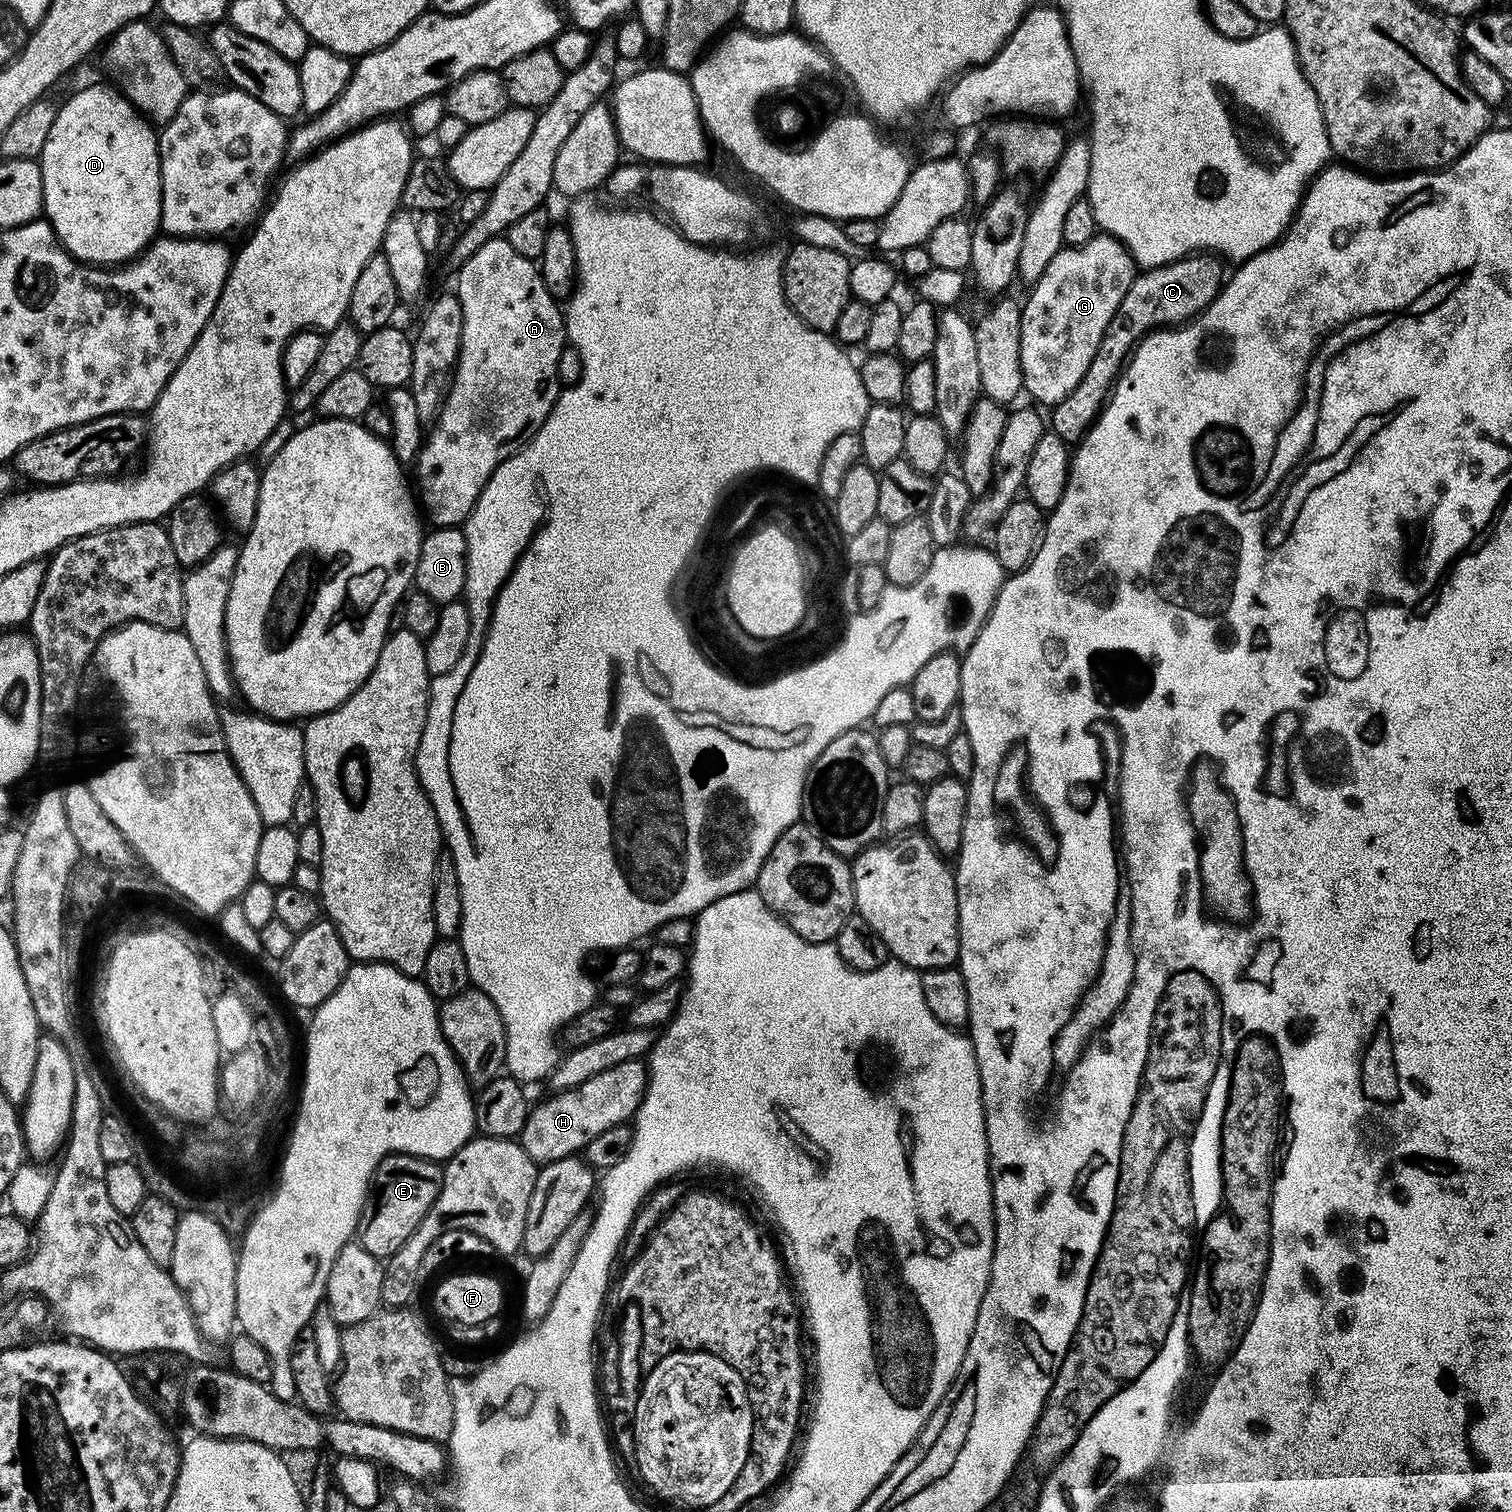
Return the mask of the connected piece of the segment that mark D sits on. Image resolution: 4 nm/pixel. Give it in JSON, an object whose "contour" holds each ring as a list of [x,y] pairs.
{"contour":[[[92,84],[81,92],[76,92],[65,104],[61,103],[56,110],[54,126],[50,126],[50,134],[46,134],[46,142],[42,146],[42,154],[38,163],[42,170],[42,194],[44,195],[43,215],[46,217],[62,247],[81,264],[93,266],[119,266],[135,260],[160,232],[160,211],[162,210],[162,190],[160,189],[160,141],[155,127],[137,112],[124,93],[115,87],[107,88],[104,84]]]}

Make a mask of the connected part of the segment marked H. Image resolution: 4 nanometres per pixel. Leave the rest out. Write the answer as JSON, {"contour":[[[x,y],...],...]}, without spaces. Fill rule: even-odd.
{"contour":[[[643,1059],[610,1066],[610,1070],[594,1074],[590,1082],[582,1082],[582,1086],[574,1086],[565,1092],[556,1092],[537,1108],[535,1105],[526,1118],[526,1126],[522,1126],[518,1143],[538,1166],[583,1153],[587,1144],[598,1134],[610,1127],[628,1124],[635,1117],[646,1089],[648,1066]]]}

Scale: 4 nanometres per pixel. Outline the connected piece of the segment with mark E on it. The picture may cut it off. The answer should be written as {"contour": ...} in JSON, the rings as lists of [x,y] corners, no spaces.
{"contour":[[[393,1154],[380,1161],[374,1173],[374,1200],[376,1209],[372,1217],[361,1219],[358,1225],[358,1242],[370,1254],[374,1254],[381,1262],[398,1254],[402,1246],[406,1246],[406,1238],[418,1230],[422,1218],[434,1206],[438,1194],[442,1190],[444,1169],[437,1161],[425,1160],[423,1156],[406,1156]]]}

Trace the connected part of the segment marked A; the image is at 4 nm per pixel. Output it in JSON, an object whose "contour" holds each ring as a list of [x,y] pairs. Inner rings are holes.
{"contour":[[[507,238],[491,240],[474,250],[470,259],[459,265],[458,272],[460,277],[454,291],[462,306],[460,356],[452,386],[434,421],[436,429],[429,436],[427,433],[426,443],[414,464],[415,487],[419,499],[425,500],[423,511],[426,516],[428,511],[431,523],[436,526],[463,525],[497,466],[520,451],[542,422],[546,422],[562,391],[556,371],[558,358],[566,347],[566,316],[561,305],[546,290],[539,267],[514,251]]]}

